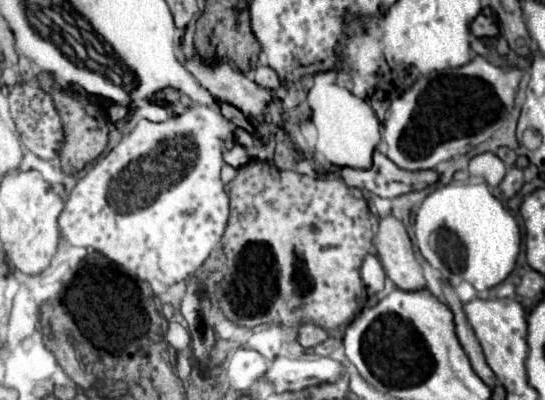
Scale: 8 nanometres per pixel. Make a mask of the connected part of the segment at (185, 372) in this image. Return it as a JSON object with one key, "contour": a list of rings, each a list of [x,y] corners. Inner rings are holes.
{"contour":[[[177,354],[177,364],[175,364],[175,370],[177,370],[177,376],[179,376],[183,382],[187,382],[187,380],[189,380],[191,368],[193,368],[193,362],[191,362],[185,354]]]}

